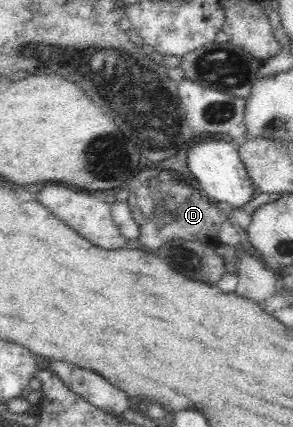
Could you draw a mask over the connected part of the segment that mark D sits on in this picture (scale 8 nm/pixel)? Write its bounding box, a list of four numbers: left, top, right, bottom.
[127,169,225,251]

